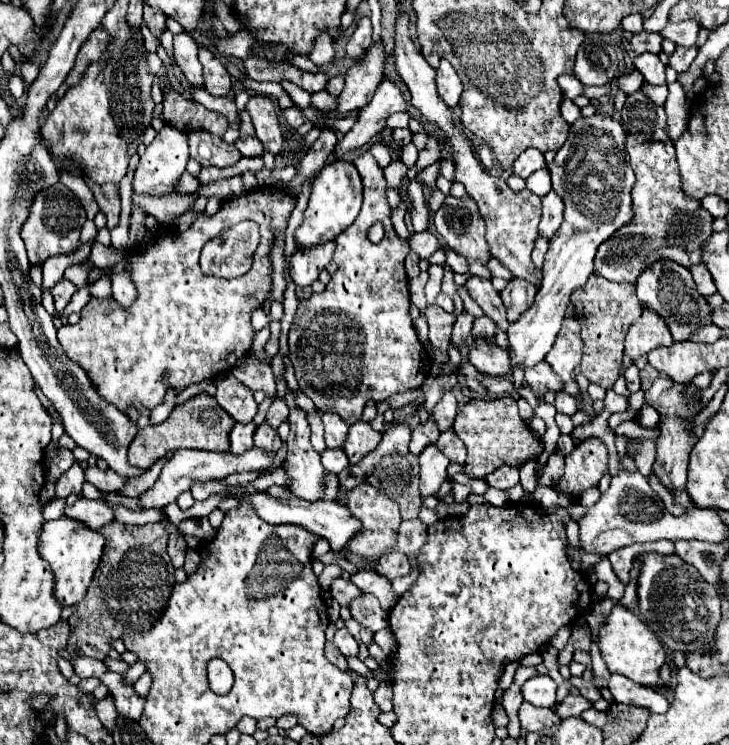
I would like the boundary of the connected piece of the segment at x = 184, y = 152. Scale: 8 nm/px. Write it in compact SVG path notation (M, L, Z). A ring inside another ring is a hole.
M165 125L139 159L139 165L135 169L135 179L133 179L133 193L155 195L155 197L179 195L175 185L179 183L187 161L189 161L187 135L179 133L179 129L171 129L171 125Z

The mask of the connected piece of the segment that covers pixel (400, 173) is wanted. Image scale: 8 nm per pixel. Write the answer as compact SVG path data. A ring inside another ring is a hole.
M391 161L391 163L383 169L385 179L387 179L387 183L389 183L391 189L401 191L401 187L403 187L403 183L405 183L405 179L407 179L407 169L409 169L409 167L407 167L403 161Z

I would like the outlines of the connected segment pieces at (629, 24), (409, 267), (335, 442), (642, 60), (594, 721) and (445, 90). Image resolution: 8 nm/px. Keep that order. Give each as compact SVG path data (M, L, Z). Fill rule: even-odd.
M631 15L631 17L625 17L623 19L623 29L627 31L627 33L639 33L641 29L643 29L643 15Z
M410 252L407 255L405 260L405 270L409 279L414 278L420 274L421 270L419 268L419 261L420 258L416 253Z
M323 413L323 423L325 423L325 441L327 441L327 447L335 449L335 447L341 447L343 441L347 439L347 423L335 415L335 413Z
M643 53L635 59L635 67L645 75L645 81L651 85L665 85L665 65L655 53Z
M591 707L591 709L587 709L583 715L581 715L587 723L591 723L591 725L595 725L595 727L603 727L605 725L605 721L607 721L607 715L603 713L603 711L597 711L595 707Z
M441 61L439 69L437 69L437 91L447 105L457 105L459 103L463 83L461 83L459 75L455 73L455 69L449 61Z

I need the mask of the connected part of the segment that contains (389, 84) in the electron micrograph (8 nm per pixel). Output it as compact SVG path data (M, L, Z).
M383 79L371 103L365 105L365 109L359 109L355 125L337 143L337 155L341 157L343 153L367 143L371 137L375 137L385 127L387 117L397 111L407 111L407 101L401 89L393 81Z

